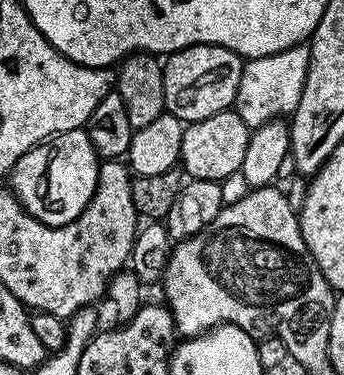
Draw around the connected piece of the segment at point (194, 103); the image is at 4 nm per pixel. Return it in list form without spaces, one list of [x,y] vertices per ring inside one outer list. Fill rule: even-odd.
[[[198,43],[180,51],[172,51],[163,63],[163,88],[166,114],[183,120],[184,124],[205,121],[213,113],[228,110],[237,97],[245,60],[221,45]]]

